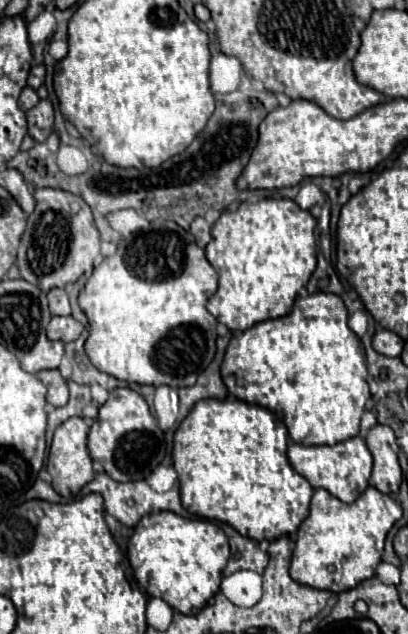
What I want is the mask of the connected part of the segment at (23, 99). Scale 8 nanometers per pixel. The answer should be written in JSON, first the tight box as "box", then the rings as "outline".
{"box":[20,86,38,110],"outline":[[[26,86],[24,90],[22,90],[22,94],[20,94],[20,108],[22,110],[30,110],[30,108],[34,108],[34,104],[38,104],[38,94],[30,88],[30,86]]]}

